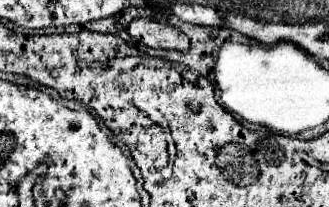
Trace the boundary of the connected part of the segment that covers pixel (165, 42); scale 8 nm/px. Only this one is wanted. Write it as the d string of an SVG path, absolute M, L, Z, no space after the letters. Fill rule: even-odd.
M134 19L128 25L128 33L142 45L158 47L158 49L174 49L174 51L188 51L190 39L168 23L158 23L152 19Z

